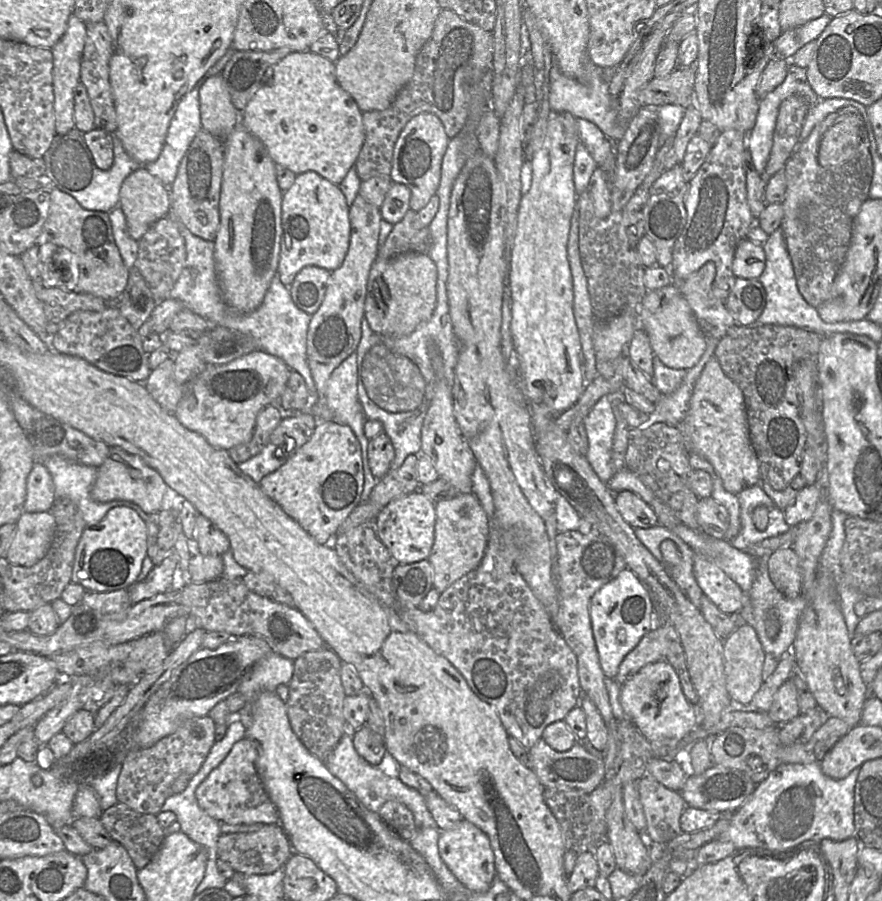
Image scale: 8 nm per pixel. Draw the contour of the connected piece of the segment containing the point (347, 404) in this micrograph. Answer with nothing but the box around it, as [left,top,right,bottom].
[324,352,369,464]

